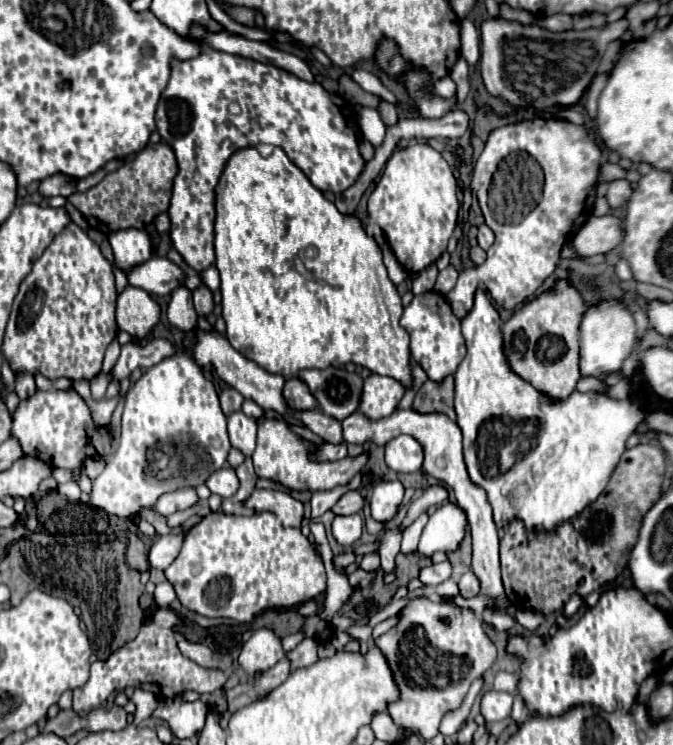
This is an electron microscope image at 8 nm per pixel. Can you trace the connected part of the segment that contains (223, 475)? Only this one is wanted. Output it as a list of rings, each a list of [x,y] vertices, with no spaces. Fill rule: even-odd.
[[[222,467],[222,469],[214,471],[214,473],[208,477],[206,485],[208,485],[208,489],[210,489],[212,493],[216,493],[216,495],[220,495],[220,497],[226,499],[226,497],[232,497],[232,495],[238,491],[240,481],[238,481],[236,471],[234,471],[232,467]]]

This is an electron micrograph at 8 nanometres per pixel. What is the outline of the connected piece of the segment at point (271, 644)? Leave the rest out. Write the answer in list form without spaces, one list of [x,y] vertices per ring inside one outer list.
[[[258,629],[244,643],[238,663],[248,673],[248,677],[254,677],[256,673],[268,671],[284,657],[286,657],[286,653],[282,649],[280,637],[276,637],[270,629]]]

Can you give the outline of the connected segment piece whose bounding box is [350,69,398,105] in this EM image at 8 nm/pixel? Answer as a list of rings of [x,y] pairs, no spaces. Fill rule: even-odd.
[[[354,69],[350,77],[352,77],[352,81],[356,81],[364,91],[378,95],[378,97],[382,97],[384,101],[388,101],[388,103],[392,103],[392,105],[398,105],[396,95],[394,95],[392,91],[388,91],[388,89],[380,83],[380,79],[378,79],[376,75],[372,75],[372,73],[364,71],[364,69]]]

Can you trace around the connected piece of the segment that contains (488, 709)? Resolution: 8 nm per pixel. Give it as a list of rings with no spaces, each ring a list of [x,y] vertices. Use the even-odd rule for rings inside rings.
[[[488,691],[482,697],[482,715],[486,721],[502,721],[510,717],[512,711],[512,695],[510,693],[500,693],[500,691]]]

